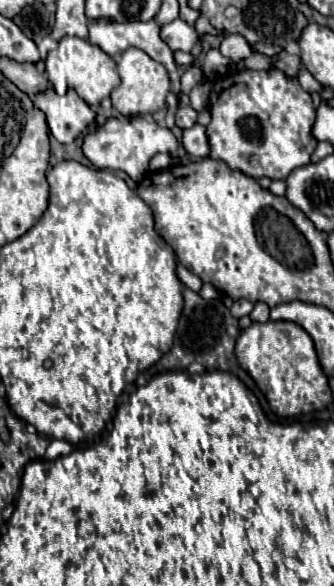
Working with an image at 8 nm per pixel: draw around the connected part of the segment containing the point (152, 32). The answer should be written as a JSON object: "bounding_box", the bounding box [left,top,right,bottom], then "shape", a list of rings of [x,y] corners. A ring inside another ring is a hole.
{"bounding_box":[89,19,179,71],"shape":[[[153,19],[145,23],[107,23],[89,21],[89,43],[103,49],[107,55],[123,53],[129,47],[145,51],[151,59],[165,65],[167,71],[179,69],[171,47],[159,37],[161,25]]]}

